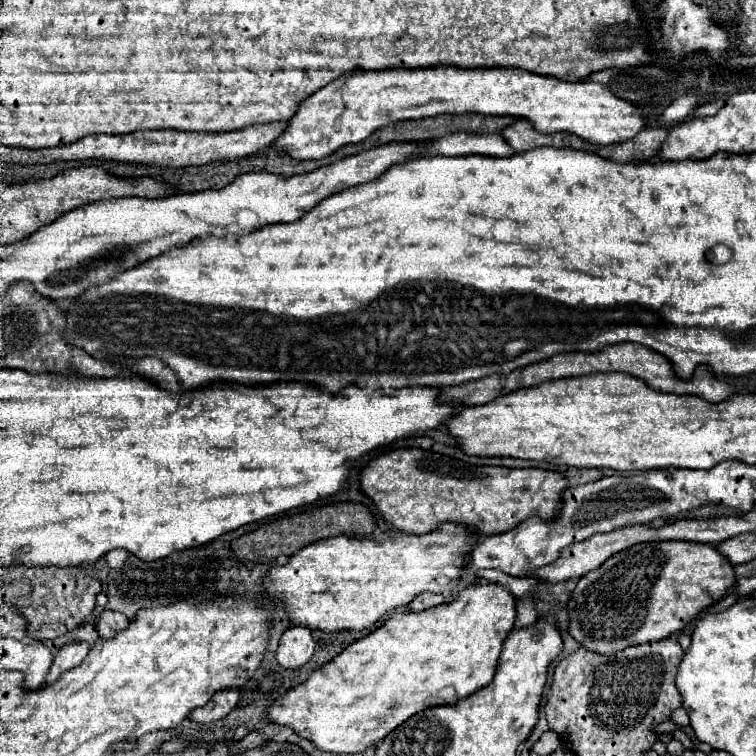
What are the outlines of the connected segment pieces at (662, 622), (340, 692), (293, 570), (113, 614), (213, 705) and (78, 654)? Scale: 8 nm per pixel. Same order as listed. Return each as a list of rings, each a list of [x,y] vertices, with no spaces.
[[[652,541],[640,543],[626,551],[620,551],[606,559],[600,569],[586,573],[568,603],[570,615],[570,635],[588,651],[596,653],[616,653],[630,645],[640,645],[648,641],[666,639],[692,623],[692,619],[718,603],[736,583],[734,565],[710,543],[688,543],[688,541]]]
[[[478,583],[464,589],[452,603],[444,603],[424,613],[394,613],[374,633],[348,645],[338,657],[312,671],[308,679],[284,693],[272,707],[268,719],[282,727],[292,727],[300,737],[330,753],[362,753],[384,739],[412,715],[436,707],[454,705],[458,699],[486,687],[496,671],[500,649],[516,619],[516,601],[510,591],[494,583]]]
[[[444,523],[436,531],[426,535],[402,535],[400,539],[368,539],[368,537],[332,537],[316,541],[296,555],[282,567],[272,567],[264,585],[268,591],[276,593],[286,607],[286,613],[292,625],[304,625],[310,629],[322,629],[326,633],[344,631],[344,629],[368,629],[374,623],[382,621],[386,613],[396,607],[408,605],[416,595],[424,591],[450,595],[456,583],[462,579],[464,563],[472,547],[478,543],[478,537],[472,529],[458,523]]]
[[[102,611],[98,621],[96,621],[96,631],[100,637],[114,637],[118,631],[122,631],[128,625],[128,617],[120,615],[118,611]]]
[[[226,689],[216,693],[206,707],[194,709],[188,717],[194,723],[212,723],[226,717],[238,703],[238,689]]]
[[[74,641],[74,643],[66,643],[54,657],[54,663],[46,675],[46,683],[54,683],[64,671],[78,667],[82,663],[82,659],[88,655],[90,645],[86,641]]]

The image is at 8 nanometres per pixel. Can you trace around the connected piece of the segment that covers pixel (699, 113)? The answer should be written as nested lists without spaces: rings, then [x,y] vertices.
[[[712,101],[712,103],[706,103],[706,105],[700,105],[696,107],[696,111],[692,113],[694,117],[704,117],[704,115],[714,115],[720,111],[720,107],[724,105],[724,101]]]

